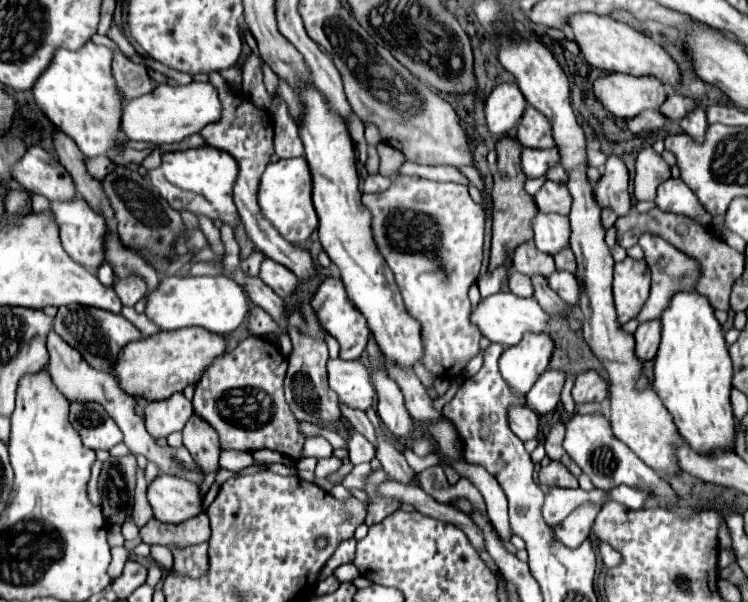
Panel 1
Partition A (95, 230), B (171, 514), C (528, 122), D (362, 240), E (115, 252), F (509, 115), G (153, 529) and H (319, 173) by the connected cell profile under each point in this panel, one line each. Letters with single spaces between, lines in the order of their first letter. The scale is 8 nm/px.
A
B
C
D H
E
F
G

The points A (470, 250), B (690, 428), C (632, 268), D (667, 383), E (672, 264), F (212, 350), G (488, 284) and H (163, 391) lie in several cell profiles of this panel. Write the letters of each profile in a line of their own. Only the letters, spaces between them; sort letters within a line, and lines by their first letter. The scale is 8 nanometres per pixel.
A
B D
C
E
F H
G

